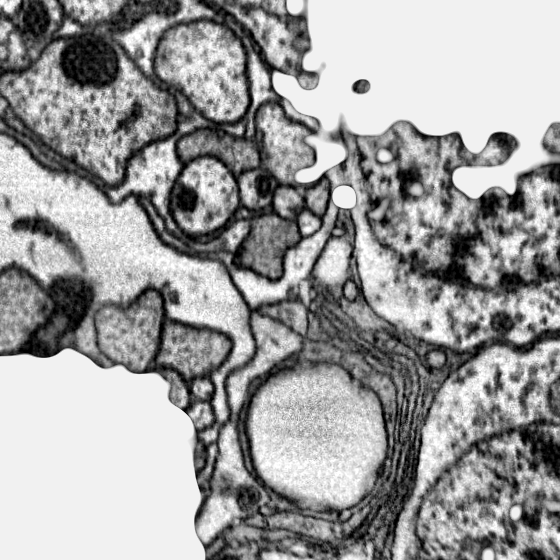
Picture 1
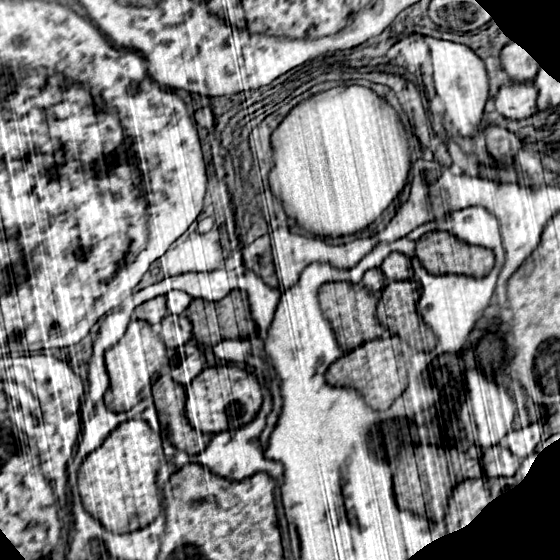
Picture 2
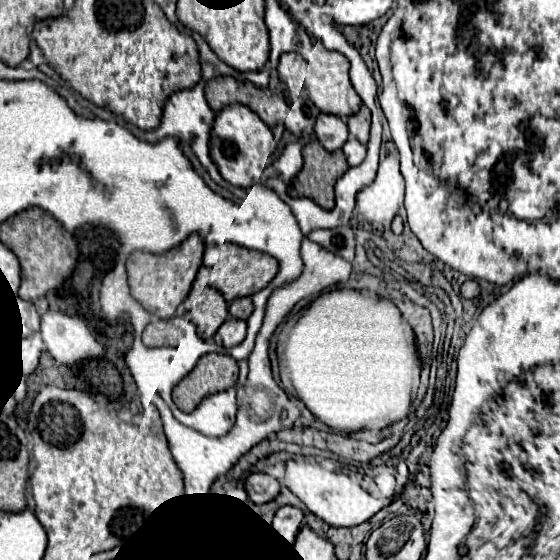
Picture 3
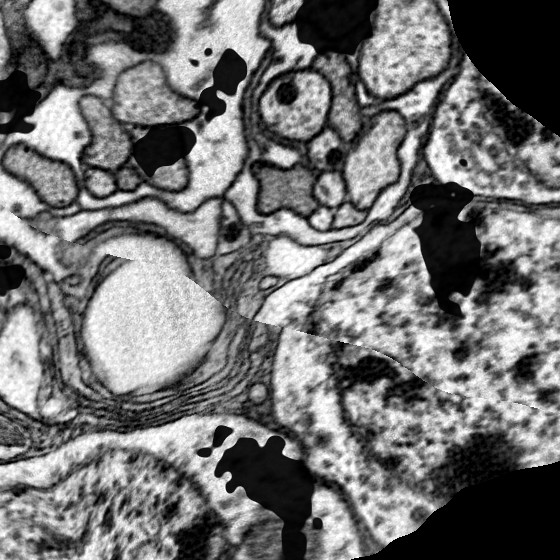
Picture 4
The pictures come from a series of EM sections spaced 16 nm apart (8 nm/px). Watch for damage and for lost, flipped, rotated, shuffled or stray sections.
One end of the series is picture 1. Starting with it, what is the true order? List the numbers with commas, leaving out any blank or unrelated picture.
1, 2, 4, 3

